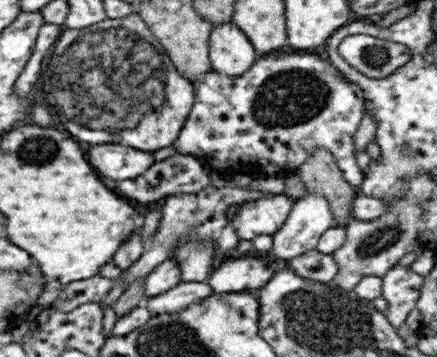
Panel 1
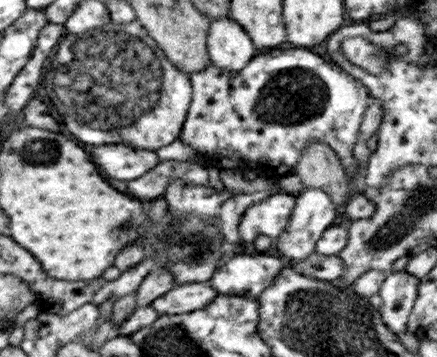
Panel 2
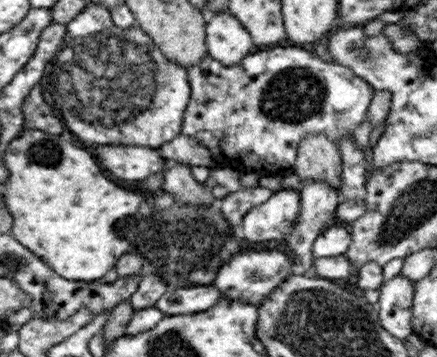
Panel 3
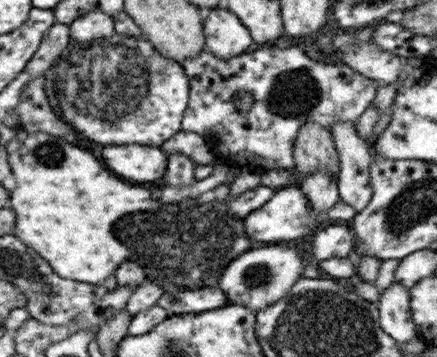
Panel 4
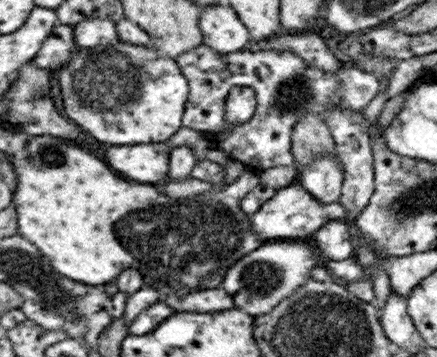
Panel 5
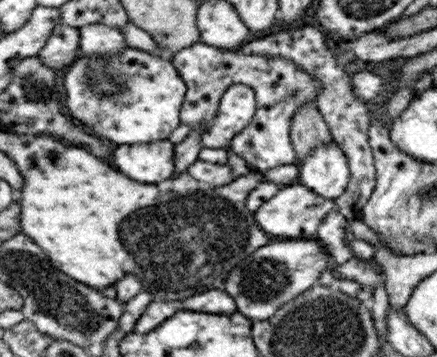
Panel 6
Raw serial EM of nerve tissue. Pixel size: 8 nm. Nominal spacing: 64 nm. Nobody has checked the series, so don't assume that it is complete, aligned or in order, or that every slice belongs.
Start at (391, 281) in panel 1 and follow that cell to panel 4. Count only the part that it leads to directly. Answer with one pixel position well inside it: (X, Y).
(394, 307)

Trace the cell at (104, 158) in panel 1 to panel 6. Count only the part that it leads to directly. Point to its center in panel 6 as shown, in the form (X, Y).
(154, 163)

